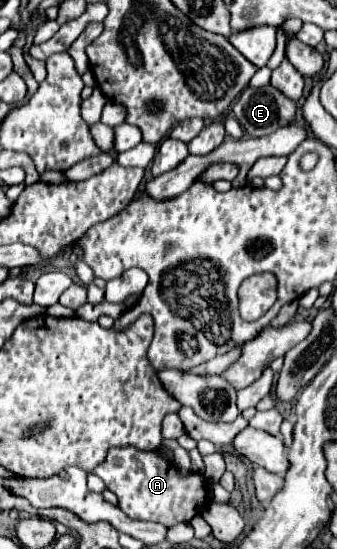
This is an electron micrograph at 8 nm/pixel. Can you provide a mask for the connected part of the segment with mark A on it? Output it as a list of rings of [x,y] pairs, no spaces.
[[[134,446],[110,448],[106,460],[92,470],[106,482],[106,488],[118,496],[120,510],[134,520],[150,520],[166,524],[168,528],[192,520],[208,502],[206,478],[202,474],[182,476],[172,462],[160,456],[158,450],[138,450]]]

